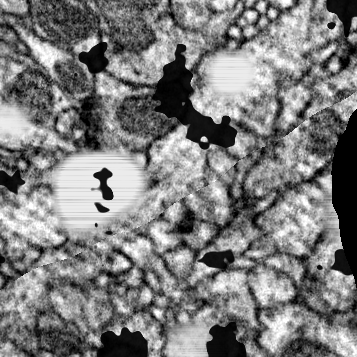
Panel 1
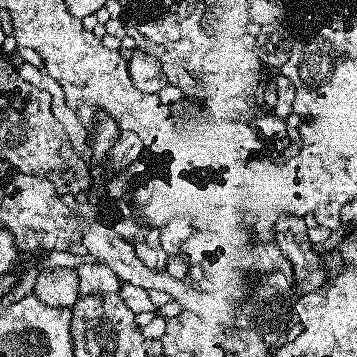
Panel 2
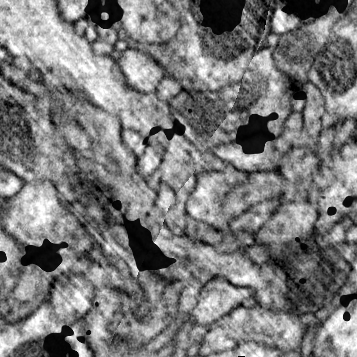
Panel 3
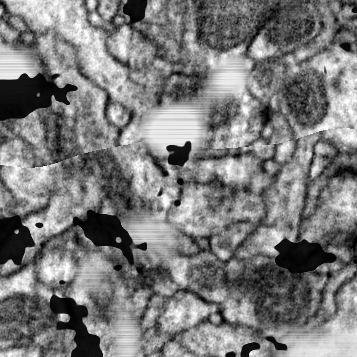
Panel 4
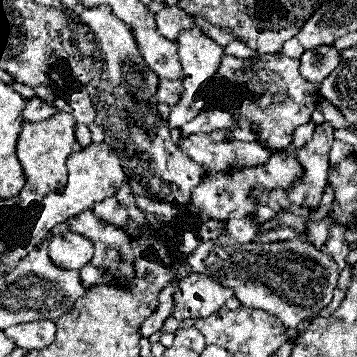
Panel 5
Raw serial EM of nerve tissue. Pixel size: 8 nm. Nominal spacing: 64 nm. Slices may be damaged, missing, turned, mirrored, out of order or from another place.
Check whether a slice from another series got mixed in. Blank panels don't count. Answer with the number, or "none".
none

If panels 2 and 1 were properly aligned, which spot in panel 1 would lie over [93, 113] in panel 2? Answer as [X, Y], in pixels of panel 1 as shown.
[267, 104]

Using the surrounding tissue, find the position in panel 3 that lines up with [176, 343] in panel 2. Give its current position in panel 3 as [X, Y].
[212, 309]

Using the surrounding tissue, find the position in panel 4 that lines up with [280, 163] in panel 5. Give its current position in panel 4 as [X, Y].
[260, 178]

